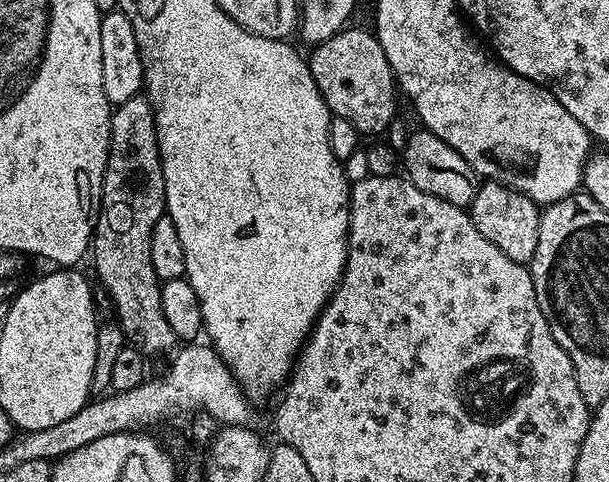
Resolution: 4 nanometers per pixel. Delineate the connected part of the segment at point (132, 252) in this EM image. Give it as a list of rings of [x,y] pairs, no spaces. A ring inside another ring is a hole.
[[[140,94],[129,102],[118,105],[111,114],[111,141],[107,155],[107,169],[103,179],[103,197],[99,216],[95,220],[95,234],[91,238],[90,251],[95,252],[95,272],[115,306],[114,319],[123,332],[124,341],[148,358],[170,353],[177,341],[173,329],[161,311],[161,281],[149,255],[149,242],[153,238],[153,226],[165,215],[165,174],[161,170],[161,154],[157,146],[157,126],[151,109],[151,101]]]

